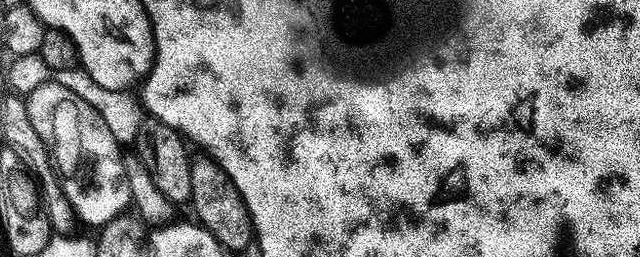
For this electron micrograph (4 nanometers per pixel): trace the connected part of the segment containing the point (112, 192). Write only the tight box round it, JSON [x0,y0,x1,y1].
[25,80,131,228]

